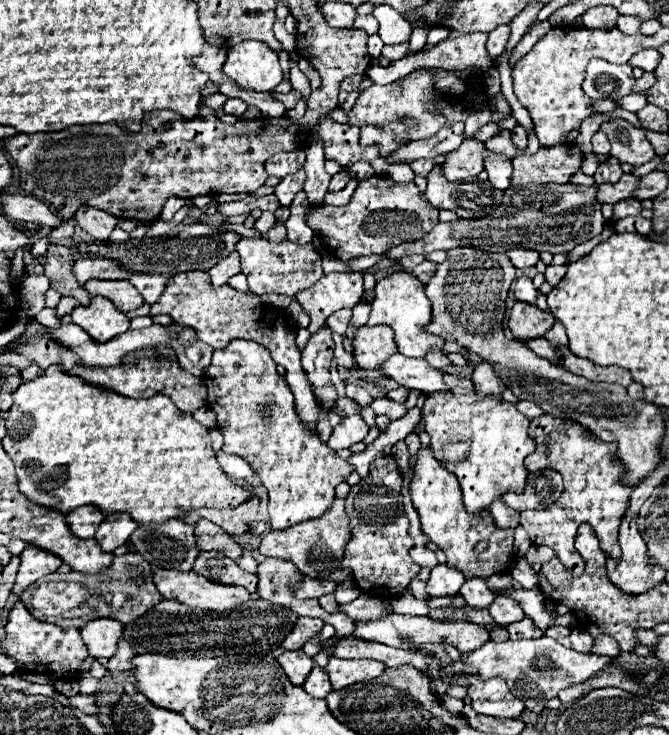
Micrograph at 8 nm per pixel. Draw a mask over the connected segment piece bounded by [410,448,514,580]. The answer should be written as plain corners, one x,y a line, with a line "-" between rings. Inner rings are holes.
420,450
418,462
414,466
414,478
410,484
410,494
414,508
420,516
422,532
446,554
448,566
458,568
464,572
466,578
490,578
492,574
508,574
514,566
514,530
500,530
494,526
494,520
490,512
480,512
480,516
474,516
466,512
462,502
462,492
456,476
452,476
434,456
432,450
-
480,540
488,540
488,550
484,554
474,554
474,546

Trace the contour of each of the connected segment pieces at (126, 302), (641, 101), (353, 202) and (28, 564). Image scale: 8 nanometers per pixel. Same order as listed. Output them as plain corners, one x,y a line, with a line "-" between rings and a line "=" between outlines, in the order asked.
88,280
84,284
84,290
90,296
108,298
120,312
130,312
144,304
140,292
136,292
128,280
=
642,92
642,94
628,94
628,96
624,96
622,100
618,100
616,104
618,104
620,108
628,110
628,112
638,112
640,108
646,106
646,96
644,96
644,92
=
386,176
362,180
346,206
312,206
306,224
316,230
324,246
338,260
354,260
368,254
386,254
390,248
408,240
418,240
438,224
438,208
422,200
414,182
398,184
=
26,546
24,552
20,554
20,568
18,568
18,576
12,592
20,596
22,590
26,590
42,576
56,572
60,564
62,562
58,556
52,556
50,552
44,552
42,548
36,548
36,546

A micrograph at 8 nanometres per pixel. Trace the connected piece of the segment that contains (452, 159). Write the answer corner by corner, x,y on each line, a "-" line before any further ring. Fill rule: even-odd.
466,138
456,150
446,154
442,162
442,174
450,182
462,182
470,176
478,176
484,170
484,144

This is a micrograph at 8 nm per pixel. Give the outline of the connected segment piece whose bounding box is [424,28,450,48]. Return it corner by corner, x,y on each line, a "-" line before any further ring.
432,28
432,30
428,32
428,40
426,40
426,46
424,46
424,48
432,48
432,46
436,46
436,44
442,42
448,34
450,34
450,32
444,30
444,28

